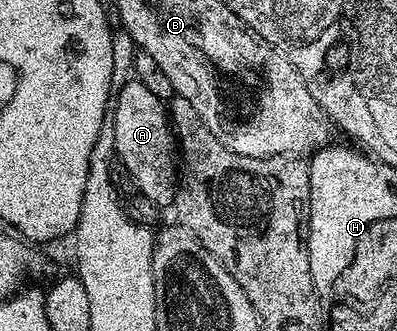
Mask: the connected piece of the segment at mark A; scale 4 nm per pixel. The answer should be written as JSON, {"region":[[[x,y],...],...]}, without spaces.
{"region":[[[137,79],[127,80],[121,87],[124,88],[120,92],[115,92],[114,106],[110,111],[115,158],[128,170],[137,189],[150,202],[171,208],[176,201],[178,186],[178,147],[165,100],[154,97],[154,93]]]}

